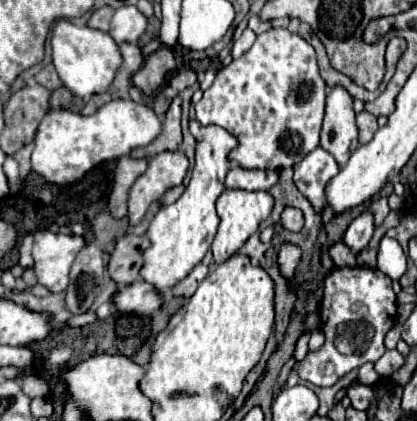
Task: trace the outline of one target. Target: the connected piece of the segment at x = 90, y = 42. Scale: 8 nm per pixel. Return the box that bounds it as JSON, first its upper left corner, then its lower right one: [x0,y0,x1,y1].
[51,20,121,100]

